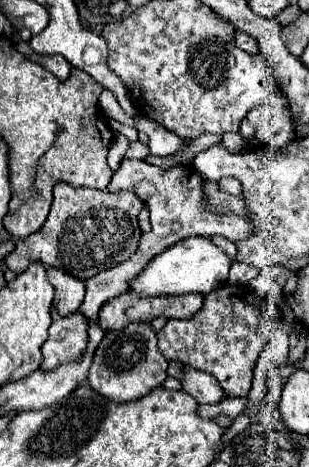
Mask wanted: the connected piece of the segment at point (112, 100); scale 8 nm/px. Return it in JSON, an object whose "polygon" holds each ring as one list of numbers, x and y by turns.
{"polygon":[[103,90,99,97,99,105,108,118,115,119,123,125,134,127,133,118,129,118,125,114,111,91]]}

